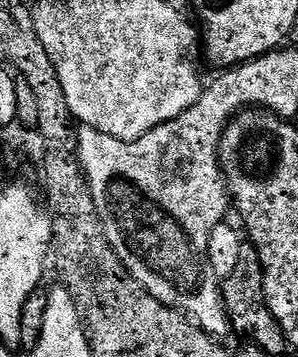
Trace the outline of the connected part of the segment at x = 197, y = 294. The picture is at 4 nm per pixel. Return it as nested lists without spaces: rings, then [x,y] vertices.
[[[227,68],[220,74],[223,75],[221,75],[212,86],[210,83],[210,85],[204,89],[202,97],[199,98],[193,108],[189,108],[181,116],[177,116],[173,120],[169,120],[165,124],[161,124],[157,128],[145,132],[145,136],[141,136],[132,142],[117,140],[113,136],[97,132],[91,126],[80,125],[77,130],[80,168],[83,169],[83,174],[87,178],[88,188],[91,190],[93,200],[96,202],[96,210],[104,225],[105,236],[109,240],[113,252],[117,252],[117,256],[121,260],[123,267],[127,269],[133,278],[137,280],[155,300],[161,304],[165,304],[169,308],[178,310],[180,314],[186,314],[196,326],[200,326],[201,329],[208,332],[227,329],[230,331],[233,326],[232,319],[227,312],[227,305],[223,302],[221,279],[215,275],[213,268],[209,264],[209,236],[213,236],[213,228],[217,228],[224,219],[226,219],[223,217],[227,214],[227,206],[229,210],[229,191],[223,176],[223,169],[219,167],[219,142],[223,139],[223,130],[227,127],[227,123],[230,122],[236,114],[242,114],[245,109],[244,103],[235,102],[236,71]]]

